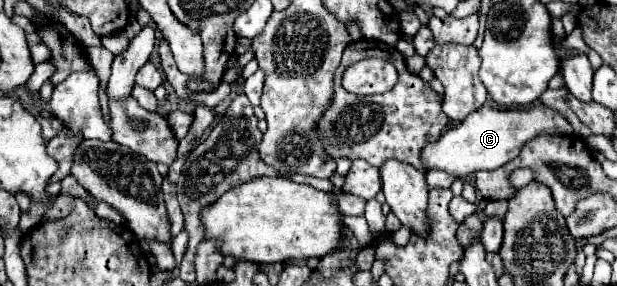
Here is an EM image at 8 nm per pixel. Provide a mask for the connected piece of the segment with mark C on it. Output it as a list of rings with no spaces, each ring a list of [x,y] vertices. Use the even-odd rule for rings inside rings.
[[[534,105],[530,109],[496,109],[496,107],[480,107],[472,111],[464,121],[448,129],[436,143],[428,143],[422,151],[422,163],[426,171],[444,171],[452,177],[466,177],[476,171],[492,171],[514,159],[522,145],[536,135],[570,135],[570,123],[554,109],[546,105]]]

